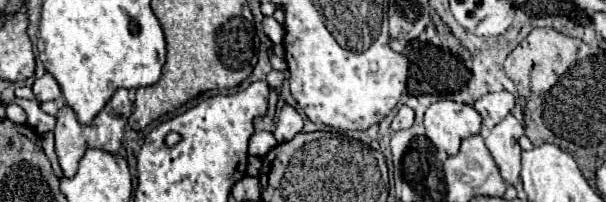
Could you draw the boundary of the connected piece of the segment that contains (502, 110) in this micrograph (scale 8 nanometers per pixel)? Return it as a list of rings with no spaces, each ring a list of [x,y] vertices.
[[[508,91],[488,93],[474,103],[474,109],[482,115],[482,125],[492,129],[514,109],[514,95]]]

